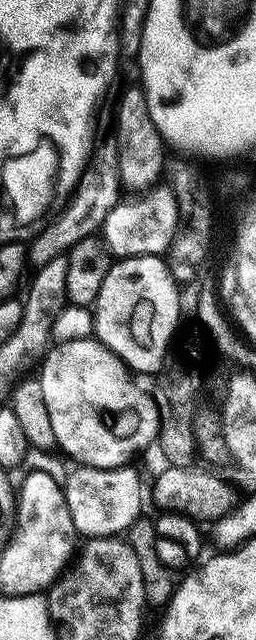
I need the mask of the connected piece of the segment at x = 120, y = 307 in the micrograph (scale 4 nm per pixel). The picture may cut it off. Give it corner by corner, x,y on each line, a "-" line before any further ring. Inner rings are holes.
140,254
137,258
122,258
114,261
107,272
107,280
103,280
103,288
99,288
99,296
95,303
95,334
109,350
114,350
125,361
125,365
132,371
151,369
159,367
162,357
171,352
169,341
173,338
173,333
177,330
177,325
181,322
181,294
177,291
179,282
174,277
174,271
169,269
169,263
164,257
155,254

